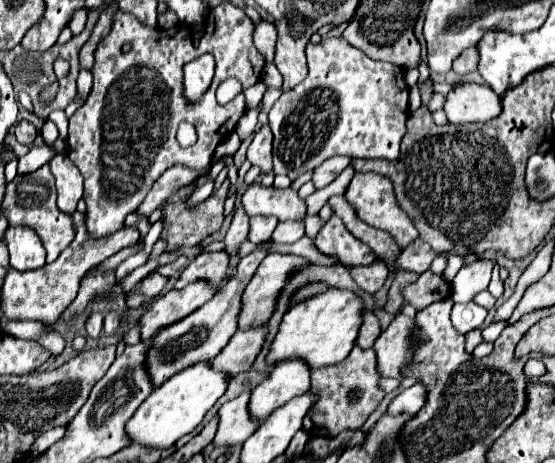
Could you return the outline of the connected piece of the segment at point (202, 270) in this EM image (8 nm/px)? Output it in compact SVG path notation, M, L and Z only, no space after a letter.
M226 250L220 252L204 252L200 256L196 256L180 274L180 278L176 280L174 288L184 288L186 284L194 282L194 280L210 280L214 286L218 286L224 278L226 278L226 270L228 270L230 258L226 254Z

